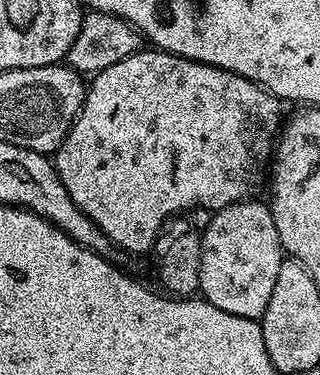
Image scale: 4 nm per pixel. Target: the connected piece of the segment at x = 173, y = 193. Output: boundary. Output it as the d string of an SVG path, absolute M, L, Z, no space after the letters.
M155 47L141 48L140 52L106 67L106 71L95 74L91 78L84 95L84 105L77 113L72 126L64 137L64 142L58 146L54 154L54 164L70 199L80 210L98 227L117 249L128 253L145 253L151 250L160 234L164 222L183 214L184 209L192 209L201 205L207 211L225 209L227 205L234 205L238 201L250 201L257 196L260 188L265 188L266 178L270 173L270 166L274 161L274 150L282 132L282 117L280 121L282 102L279 97L263 89L258 83L246 79L242 75L234 75L225 69L219 69L206 63L198 63L194 59L179 57L173 53L164 53Z

